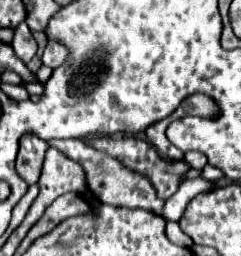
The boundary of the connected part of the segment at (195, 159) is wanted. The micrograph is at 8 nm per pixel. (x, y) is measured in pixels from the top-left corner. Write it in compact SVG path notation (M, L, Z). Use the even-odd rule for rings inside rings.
M186 152L184 160L190 168L196 168L196 170L202 170L206 166L206 158L202 152Z

